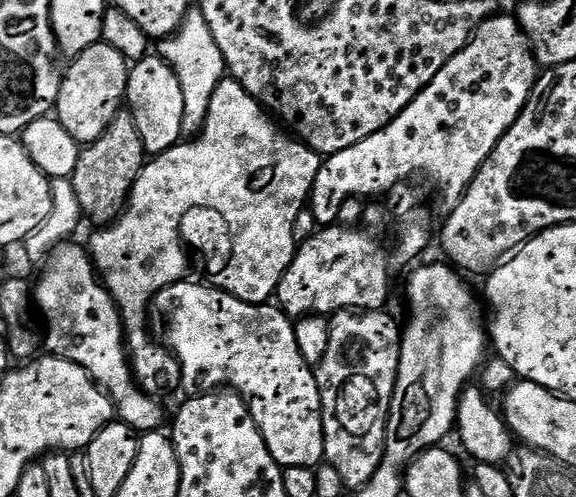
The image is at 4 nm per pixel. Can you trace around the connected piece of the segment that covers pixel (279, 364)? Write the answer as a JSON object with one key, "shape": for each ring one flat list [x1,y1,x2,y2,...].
{"shape":[[194,281,177,282,175,286,164,288,152,303,157,317,159,314,166,318,170,314,170,302,174,302,174,311,170,314,168,346,182,369,182,390,187,395,197,396,217,391,218,382,231,382,234,385,231,387,245,400,252,420,256,420,256,428,264,436,268,452,272,452,279,466,317,467,326,456,320,388,315,371,304,360,304,356,300,356,290,315,277,305,245,302,227,290]]}

